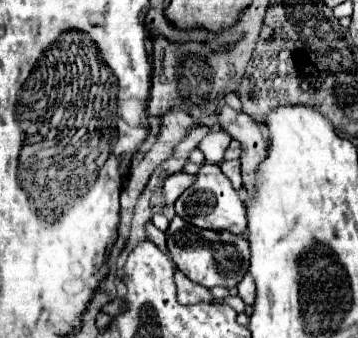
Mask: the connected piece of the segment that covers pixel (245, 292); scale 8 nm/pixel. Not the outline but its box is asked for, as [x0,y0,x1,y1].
[237,274,255,306]

